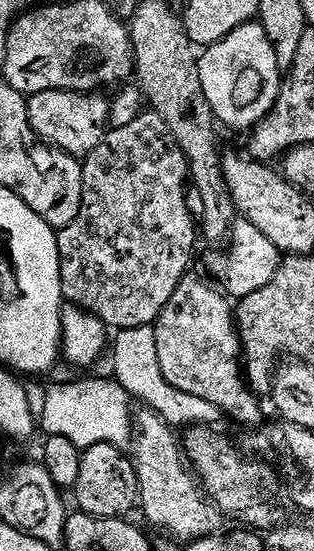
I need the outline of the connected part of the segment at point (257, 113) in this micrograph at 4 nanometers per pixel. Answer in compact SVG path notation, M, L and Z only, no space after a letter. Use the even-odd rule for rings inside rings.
M250 23L240 25L200 54L199 79L203 79L203 95L211 103L214 118L224 128L226 125L229 129L251 131L275 107L283 70L277 65L275 47L271 47L267 31L259 23Z

